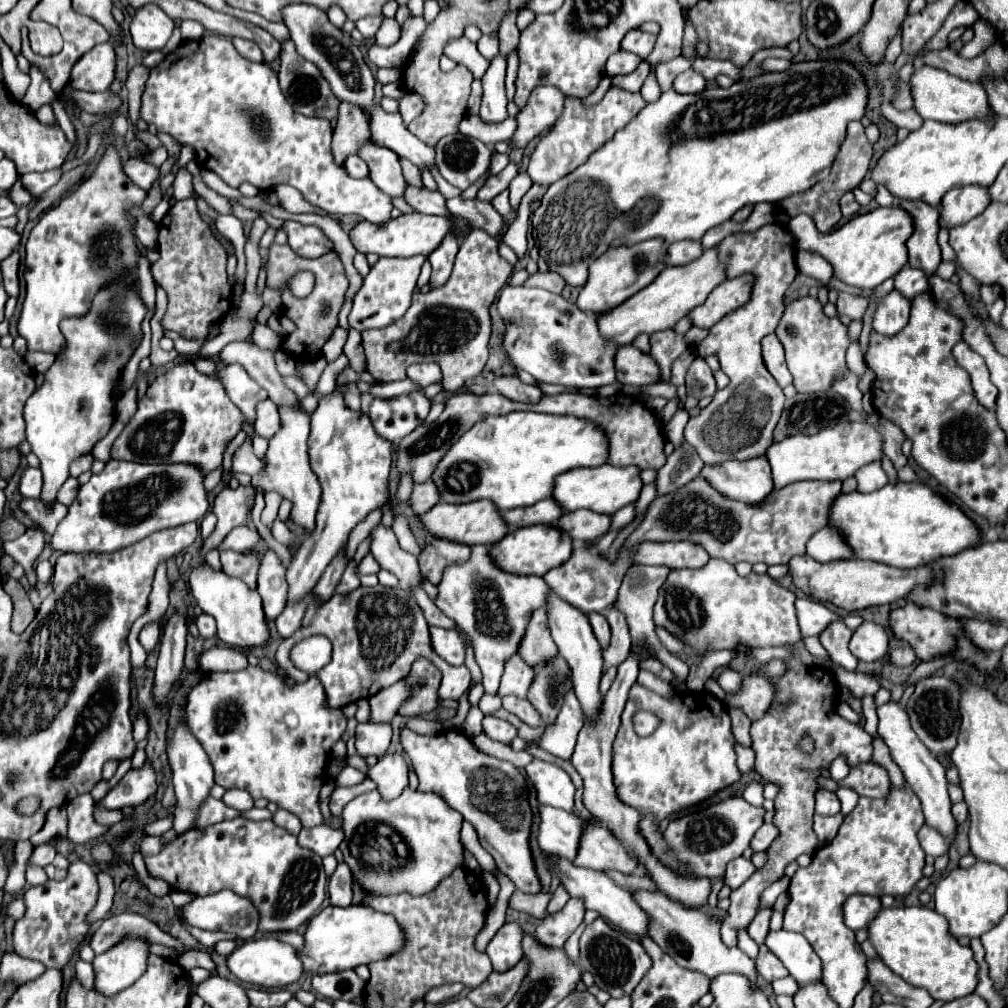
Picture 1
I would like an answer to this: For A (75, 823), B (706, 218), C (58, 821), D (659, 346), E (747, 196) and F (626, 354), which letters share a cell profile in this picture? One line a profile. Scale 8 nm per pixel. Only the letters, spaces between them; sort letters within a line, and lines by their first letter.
A
B E
C
D
F

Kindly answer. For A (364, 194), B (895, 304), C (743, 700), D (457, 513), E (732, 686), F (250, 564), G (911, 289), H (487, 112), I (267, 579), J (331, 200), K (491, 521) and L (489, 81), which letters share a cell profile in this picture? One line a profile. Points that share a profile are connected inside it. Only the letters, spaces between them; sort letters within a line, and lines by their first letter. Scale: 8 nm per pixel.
A J
B
C
D K
E
F
G
H L
I

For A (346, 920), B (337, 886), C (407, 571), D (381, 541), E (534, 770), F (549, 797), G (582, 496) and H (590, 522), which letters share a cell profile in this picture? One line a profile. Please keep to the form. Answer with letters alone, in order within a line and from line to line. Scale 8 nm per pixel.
A
B
C D
E F
G
H

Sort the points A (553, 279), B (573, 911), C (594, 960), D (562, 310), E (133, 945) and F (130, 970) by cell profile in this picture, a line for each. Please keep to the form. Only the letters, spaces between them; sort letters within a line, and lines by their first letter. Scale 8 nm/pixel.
A
B
C
D
E F

